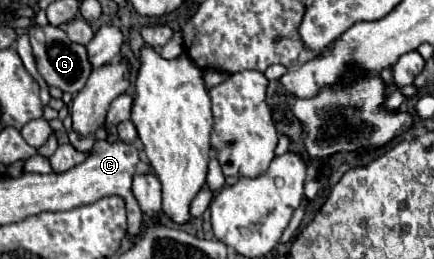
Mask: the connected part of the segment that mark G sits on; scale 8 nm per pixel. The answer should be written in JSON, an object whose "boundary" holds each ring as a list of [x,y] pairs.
{"boundary":[[[33,25],[29,29],[29,37],[31,37],[31,47],[33,47],[37,71],[41,73],[45,83],[59,87],[61,91],[69,91],[73,95],[79,93],[83,89],[83,85],[87,83],[87,77],[91,73],[91,63],[87,59],[85,47],[79,43],[73,43],[61,27],[53,27],[53,25],[45,25],[45,27]]]}

